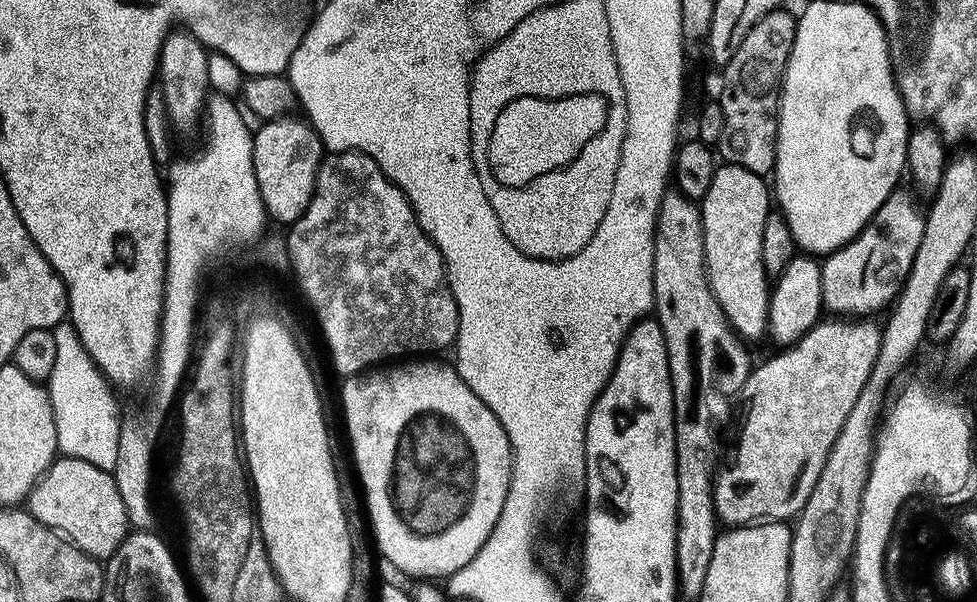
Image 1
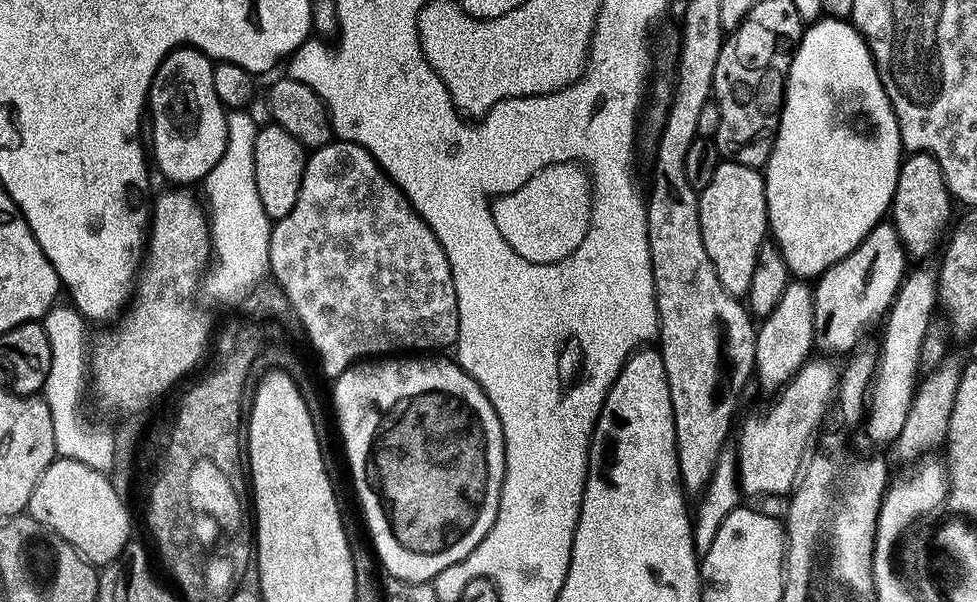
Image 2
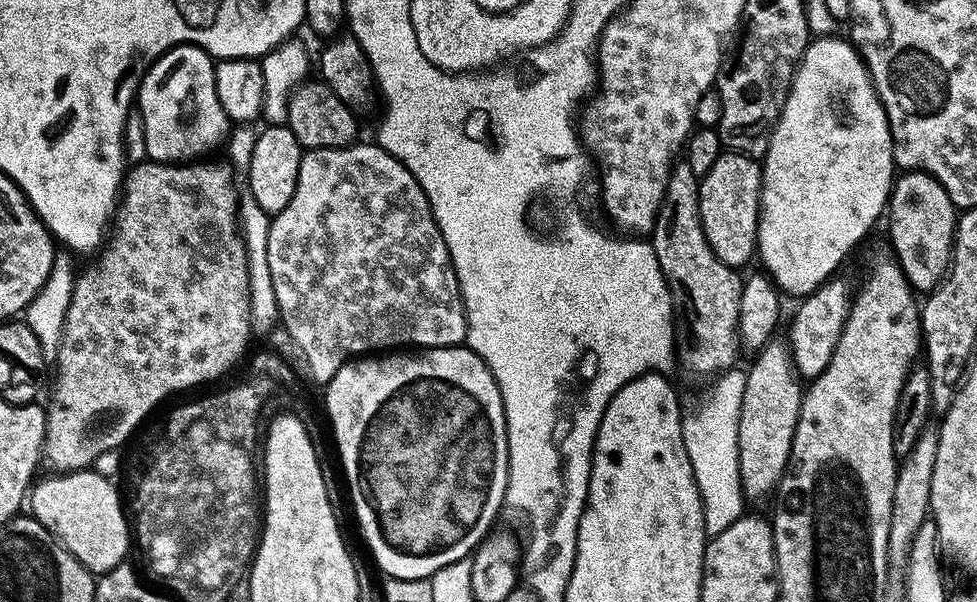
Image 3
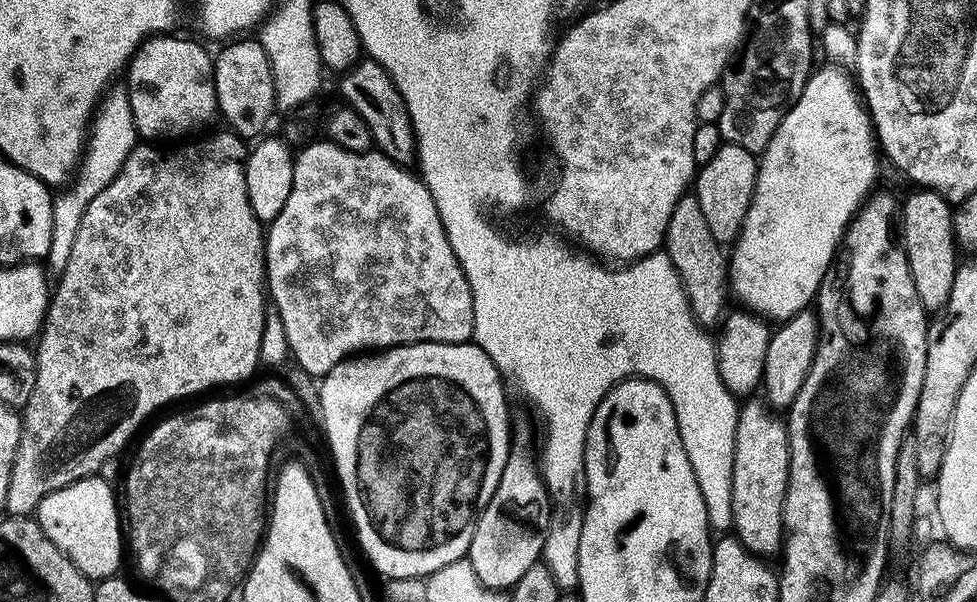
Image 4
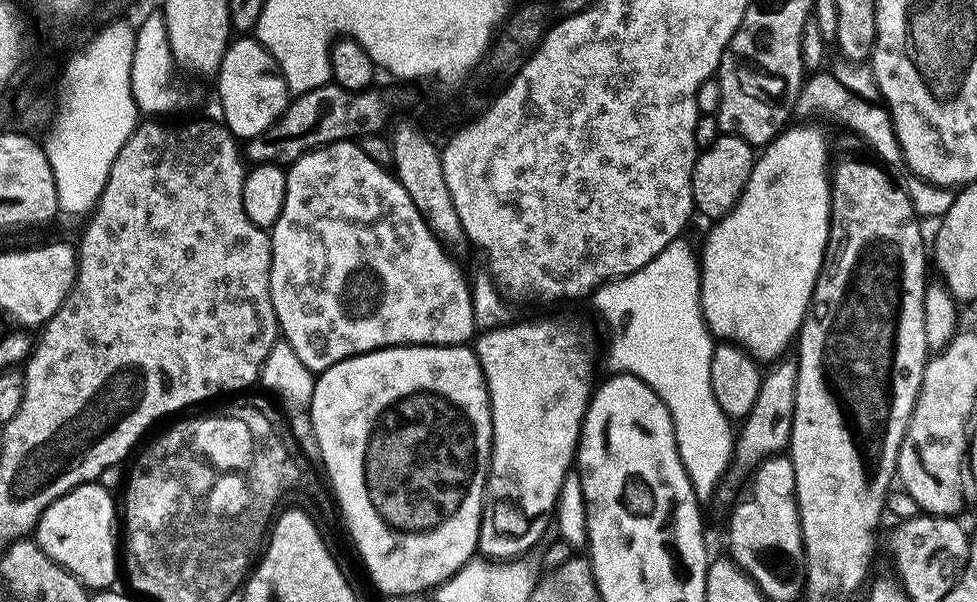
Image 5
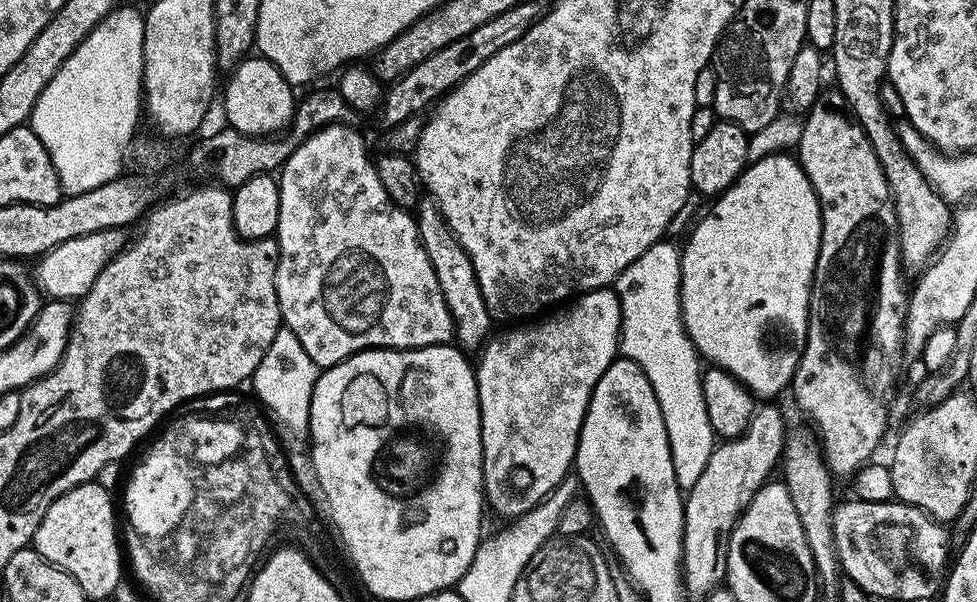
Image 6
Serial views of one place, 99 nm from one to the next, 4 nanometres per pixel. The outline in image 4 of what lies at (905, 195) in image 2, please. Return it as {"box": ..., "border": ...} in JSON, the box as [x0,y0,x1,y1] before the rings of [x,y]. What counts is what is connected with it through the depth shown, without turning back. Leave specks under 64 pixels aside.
{"box":[902,188,958,314],"border":[[[930,188],[912,191],[916,192],[902,200],[902,243],[914,278],[914,290],[918,290],[925,309],[935,314],[943,309],[948,300],[950,286],[954,286],[954,274],[958,267],[954,208],[939,192],[933,192]]]}

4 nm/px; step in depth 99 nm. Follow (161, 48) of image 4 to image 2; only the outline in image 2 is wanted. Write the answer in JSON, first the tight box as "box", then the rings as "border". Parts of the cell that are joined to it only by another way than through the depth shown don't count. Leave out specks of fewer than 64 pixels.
{"box":[146,46,227,186],"border":[[[181,46],[179,48],[172,49],[169,52],[166,59],[160,63],[158,70],[154,74],[152,79],[152,85],[148,91],[148,102],[146,105],[147,115],[152,115],[152,144],[150,140],[150,156],[154,161],[154,168],[161,172],[166,179],[169,180],[169,185],[172,186],[196,186],[199,185],[203,180],[207,178],[207,175],[217,166],[218,160],[222,158],[223,151],[226,150],[227,146],[227,118],[226,109],[223,102],[218,98],[218,94],[214,90],[214,74],[212,73],[214,64],[209,57],[205,56],[199,48],[191,46]]]}

